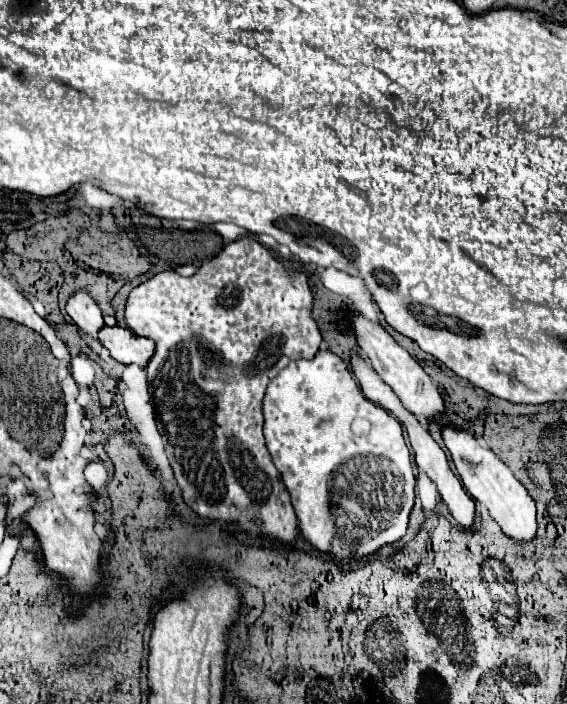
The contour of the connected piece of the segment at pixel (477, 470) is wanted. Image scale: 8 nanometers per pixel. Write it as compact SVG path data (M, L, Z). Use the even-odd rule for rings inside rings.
M442 425L442 439L472 499L488 509L492 519L502 527L508 537L516 541L530 541L536 535L536 507L524 485L512 475L510 467L466 429Z

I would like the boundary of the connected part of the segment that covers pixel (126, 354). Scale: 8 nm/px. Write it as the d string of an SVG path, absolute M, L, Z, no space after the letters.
M102 327L98 337L110 351L110 355L124 365L136 363L140 367L146 367L150 357L154 355L154 343L146 337L138 337L126 327Z

